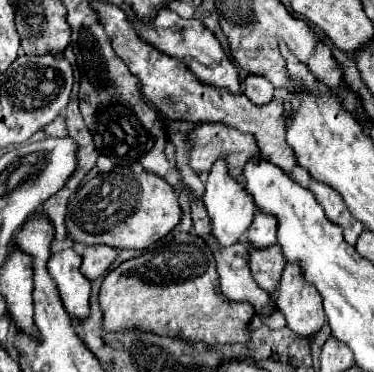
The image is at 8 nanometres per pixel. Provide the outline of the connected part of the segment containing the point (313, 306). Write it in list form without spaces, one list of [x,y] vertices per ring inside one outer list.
[[[287,263],[287,267],[283,269],[275,305],[285,315],[287,327],[299,337],[317,333],[325,323],[321,297],[313,285],[301,279],[297,265]]]

